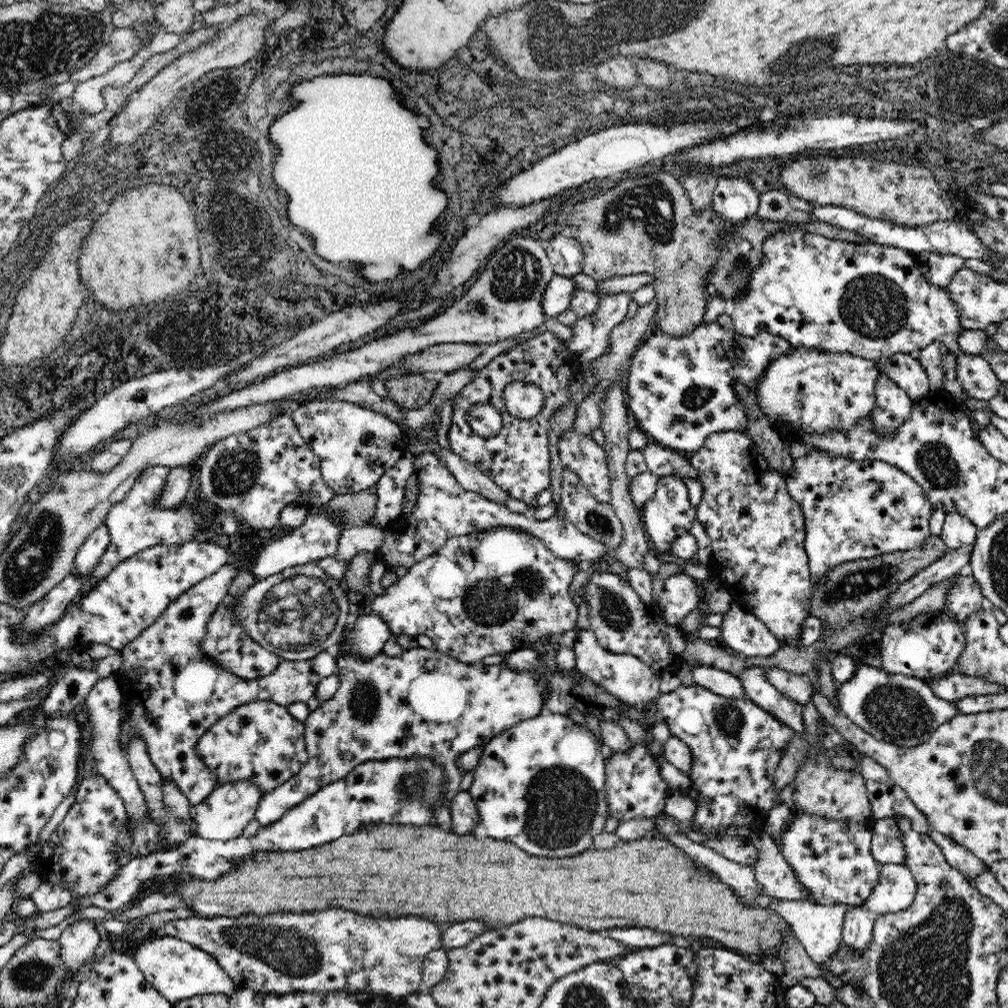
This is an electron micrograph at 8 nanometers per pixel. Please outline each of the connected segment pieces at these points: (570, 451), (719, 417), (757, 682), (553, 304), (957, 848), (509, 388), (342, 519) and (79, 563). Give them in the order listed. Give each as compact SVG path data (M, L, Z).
M568 430L558 446L562 466L570 466L600 504L610 504L612 480L604 448L600 448L592 438L580 436L574 430Z
M718 324L700 326L694 332L686 336L654 336L640 350L636 350L628 374L628 408L632 410L634 418L644 426L644 432L660 446L670 446L670 450L682 452L682 454L694 454L698 452L706 440L716 432L744 432L746 430L746 414L744 404L736 400L734 392L730 390L730 380L734 376L740 376L746 380L748 386L756 384L760 374L768 370L768 364L780 356L782 352L792 350L792 344L780 336L772 336L766 332L760 332L758 336L742 336L736 330L724 330Z
M750 668L746 672L740 672L738 680L742 680L750 702L754 702L758 708L764 708L786 728L792 728L798 736L804 736L804 728L806 728L806 722L802 720L804 706L796 704L794 700L786 698L780 690L776 690L766 680L764 668Z
M554 276L544 292L542 298L542 308L546 310L548 316L560 316L562 312L570 310L572 298L580 286L568 278L568 276Z
M930 830L928 834L930 834L930 838L942 848L946 860L948 860L954 868L958 868L968 880L972 880L974 876L978 876L982 870L988 868L974 852L970 852L968 848L960 846L958 842L954 842L950 836L944 836L944 834L936 832L936 830Z
M510 382L504 386L502 394L506 410L520 420L532 420L538 416L546 402L546 394L530 382Z
M376 486L360 492L360 494L336 494L328 504L322 506L308 506L310 514L330 514L334 520L342 524L344 530L358 528L358 524L370 524L376 518L378 506Z
M102 524L88 536L88 540L78 550L72 574L78 578L86 578L88 574L92 574L94 568L100 564L108 544L110 544L110 530L106 524Z

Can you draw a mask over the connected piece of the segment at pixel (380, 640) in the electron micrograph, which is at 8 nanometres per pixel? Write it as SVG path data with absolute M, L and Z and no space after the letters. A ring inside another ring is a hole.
M378 614L360 616L358 622L352 626L348 636L342 642L340 652L354 650L362 658L374 658L378 652L384 652L386 642L394 636L388 624Z

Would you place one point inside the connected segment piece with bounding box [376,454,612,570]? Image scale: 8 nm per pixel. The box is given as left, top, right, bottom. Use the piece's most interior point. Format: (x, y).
(445, 509)

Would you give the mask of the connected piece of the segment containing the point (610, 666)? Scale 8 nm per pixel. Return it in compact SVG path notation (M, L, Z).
M576 628L576 642L574 642L574 656L576 656L576 670L588 678L592 678L598 686L602 686L608 694L616 696L624 706L632 708L654 708L654 700L662 694L662 680L658 674L638 660L638 656L630 654L610 654L600 646L600 640L592 630Z

